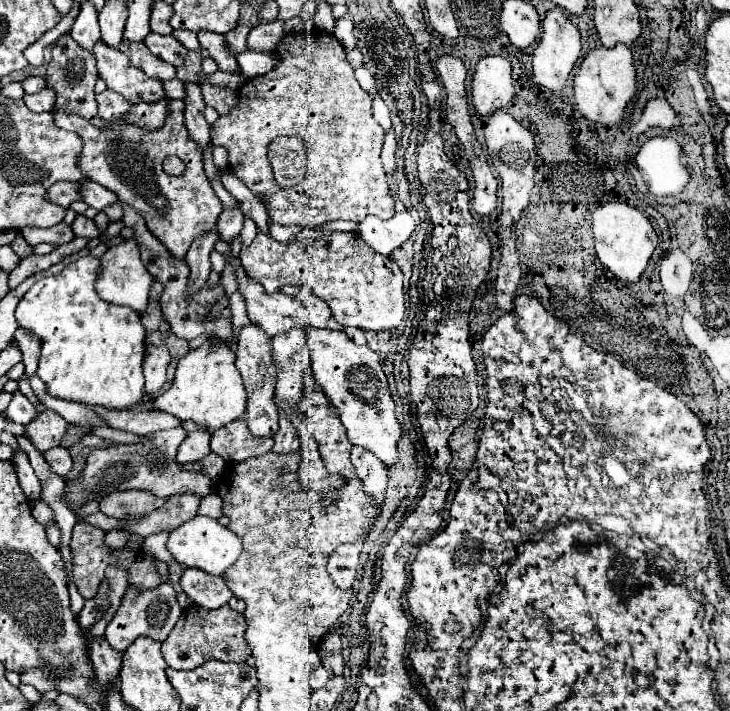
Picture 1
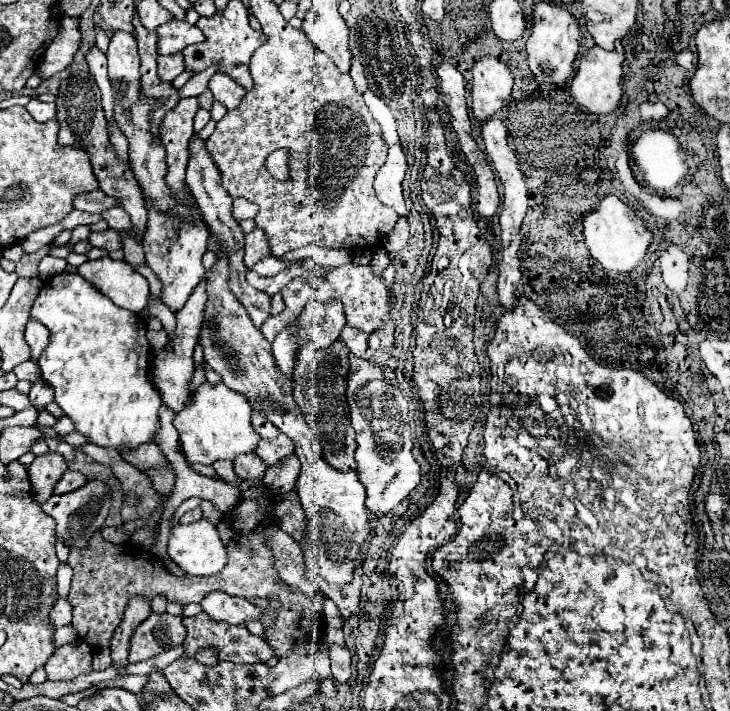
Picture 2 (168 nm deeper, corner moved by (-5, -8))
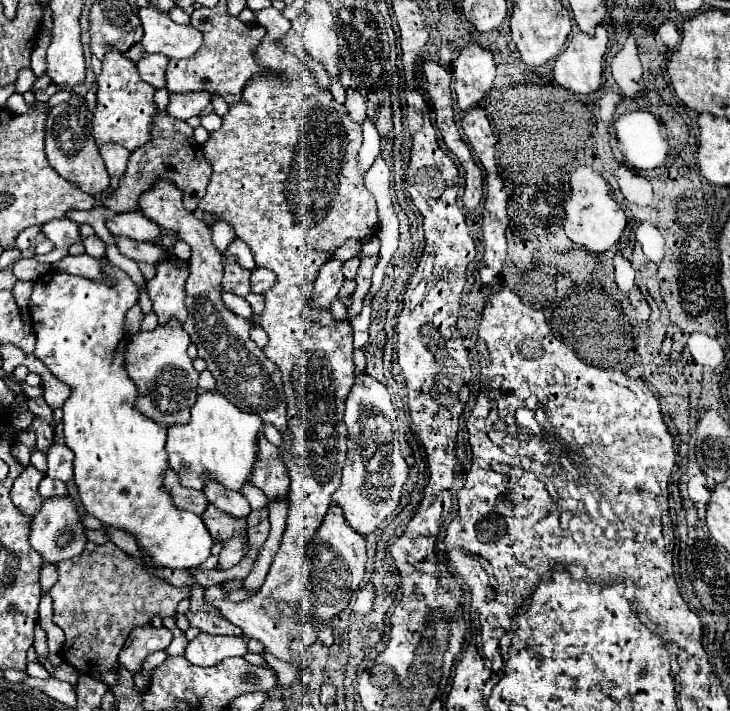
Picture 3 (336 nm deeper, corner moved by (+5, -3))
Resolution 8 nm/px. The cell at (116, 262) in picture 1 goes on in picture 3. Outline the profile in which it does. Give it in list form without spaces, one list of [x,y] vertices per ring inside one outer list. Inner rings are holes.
[[[66,255],[64,259],[60,259],[58,263],[52,265],[54,271],[62,271],[62,273],[72,273],[72,275],[82,275],[82,277],[90,277],[90,279],[106,279],[102,275],[102,267],[100,261],[90,257],[90,255]]]

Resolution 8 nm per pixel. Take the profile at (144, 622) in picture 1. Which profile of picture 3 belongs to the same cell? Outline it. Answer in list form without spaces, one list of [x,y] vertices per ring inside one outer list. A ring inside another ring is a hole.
[[[138,627],[128,635],[128,639],[118,655],[118,663],[128,671],[138,673],[138,671],[142,671],[144,659],[154,651],[166,649],[170,645],[170,641],[172,641],[172,635],[170,635],[170,631],[166,631],[166,627],[162,627],[162,629]]]

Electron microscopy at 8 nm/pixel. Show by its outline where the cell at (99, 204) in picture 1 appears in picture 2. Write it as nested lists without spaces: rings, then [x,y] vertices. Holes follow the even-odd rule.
[[[120,206],[108,208],[108,212],[102,212],[102,218],[108,222],[112,230],[130,230],[130,216]]]

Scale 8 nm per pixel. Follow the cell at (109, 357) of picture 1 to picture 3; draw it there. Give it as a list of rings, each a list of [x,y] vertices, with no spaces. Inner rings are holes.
[[[108,259],[104,261],[104,273],[110,283],[58,271],[50,271],[36,281],[30,297],[30,317],[36,331],[34,355],[52,371],[52,375],[72,387],[72,395],[62,407],[62,425],[64,441],[74,453],[74,481],[86,513],[96,517],[108,529],[130,533],[152,557],[156,567],[192,569],[208,559],[214,541],[196,513],[172,505],[170,491],[164,485],[164,473],[168,469],[168,455],[164,451],[166,431],[152,419],[146,419],[140,411],[134,411],[134,395],[138,389],[122,367],[126,353],[126,335],[122,327],[126,311],[138,303],[138,287]]]

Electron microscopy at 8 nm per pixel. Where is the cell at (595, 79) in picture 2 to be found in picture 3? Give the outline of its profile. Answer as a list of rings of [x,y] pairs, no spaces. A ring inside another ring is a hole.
[[[598,25],[596,35],[574,33],[566,49],[554,61],[554,79],[574,93],[594,93],[602,83],[602,57],[606,53],[608,33]]]

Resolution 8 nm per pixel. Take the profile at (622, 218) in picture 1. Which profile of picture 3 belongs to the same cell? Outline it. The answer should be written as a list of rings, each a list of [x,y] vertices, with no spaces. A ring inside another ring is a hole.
[[[586,165],[576,167],[570,171],[568,177],[570,193],[564,201],[566,211],[566,233],[572,241],[578,241],[578,247],[586,247],[586,251],[602,253],[606,249],[612,249],[614,243],[620,241],[622,231],[626,231],[626,211],[624,207],[610,195],[610,187],[604,181],[604,177]]]

